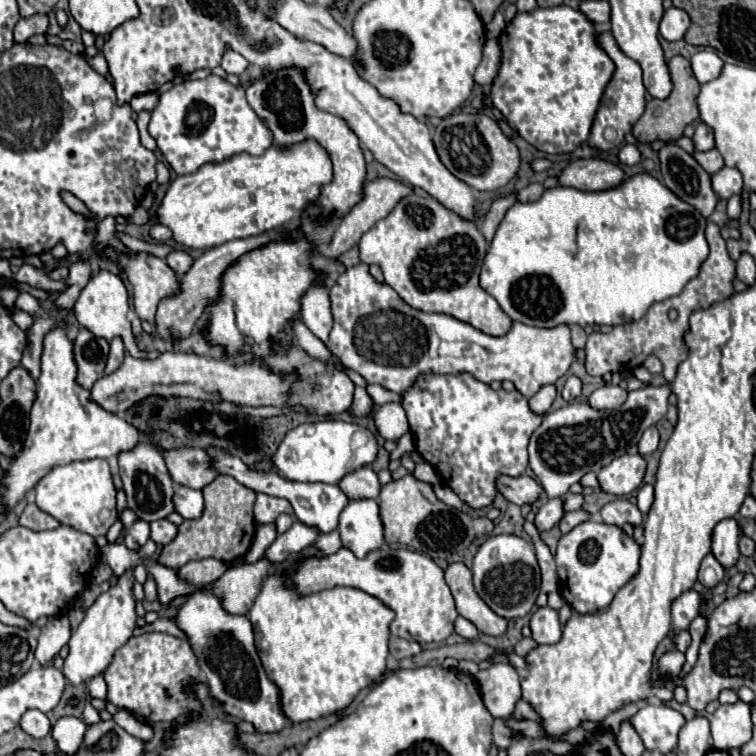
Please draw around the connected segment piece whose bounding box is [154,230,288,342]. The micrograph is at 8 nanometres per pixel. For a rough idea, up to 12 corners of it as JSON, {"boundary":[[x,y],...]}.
{"boundary":[[286,234],[224,242],[196,258],[158,304],[154,336],[188,338],[242,254]]}

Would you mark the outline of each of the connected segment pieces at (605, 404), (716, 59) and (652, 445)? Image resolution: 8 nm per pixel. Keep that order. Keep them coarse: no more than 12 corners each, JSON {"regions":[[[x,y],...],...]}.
{"regions":[[[620,386],[594,390],[588,404],[596,410],[620,408],[626,390]],[[714,50],[690,58],[700,84],[718,78],[724,68]],[[652,426],[642,434],[638,452],[652,454],[658,448],[658,430]]]}

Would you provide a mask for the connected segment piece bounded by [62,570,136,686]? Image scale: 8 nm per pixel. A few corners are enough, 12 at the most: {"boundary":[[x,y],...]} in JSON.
{"boundary":[[132,570],[84,612],[62,674],[100,676],[134,628]]}

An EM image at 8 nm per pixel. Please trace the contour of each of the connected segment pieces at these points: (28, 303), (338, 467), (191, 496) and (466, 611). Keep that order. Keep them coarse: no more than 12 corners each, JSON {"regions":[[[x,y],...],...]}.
{"regions":[[[20,292],[16,308],[38,314],[40,304],[32,294]],[[306,422],[274,466],[294,482],[338,484],[378,458],[356,422]],[[174,486],[174,510],[198,518],[204,508],[202,492]],[[450,564],[444,578],[456,610],[484,634],[502,636],[508,620],[496,616],[472,586],[472,572]]]}

